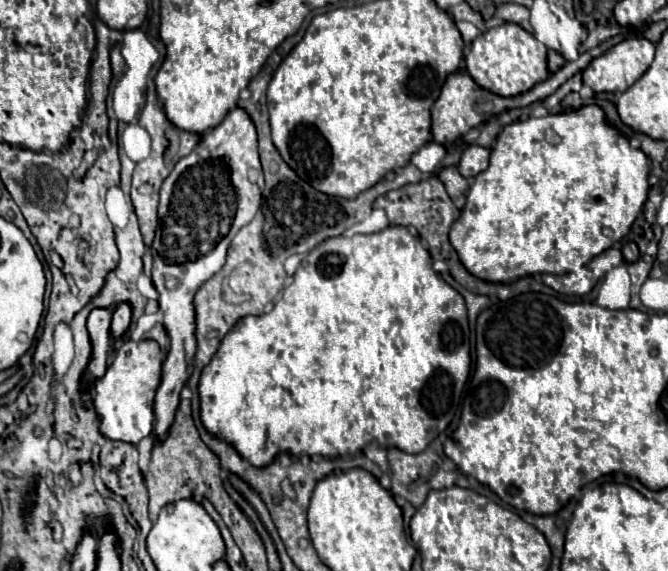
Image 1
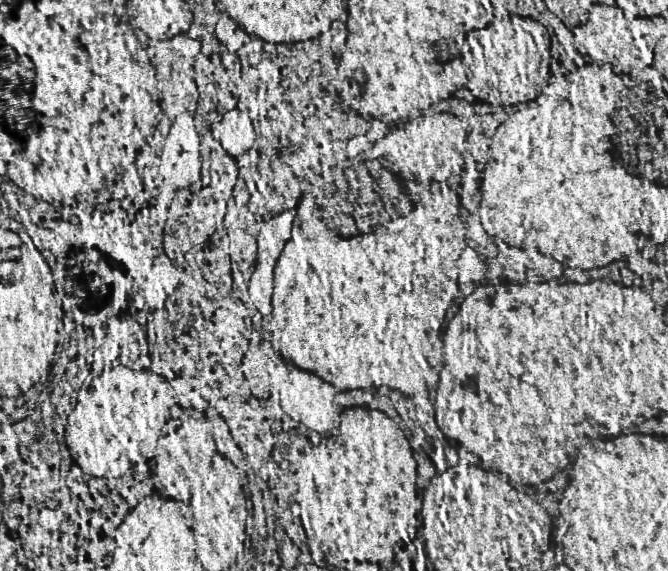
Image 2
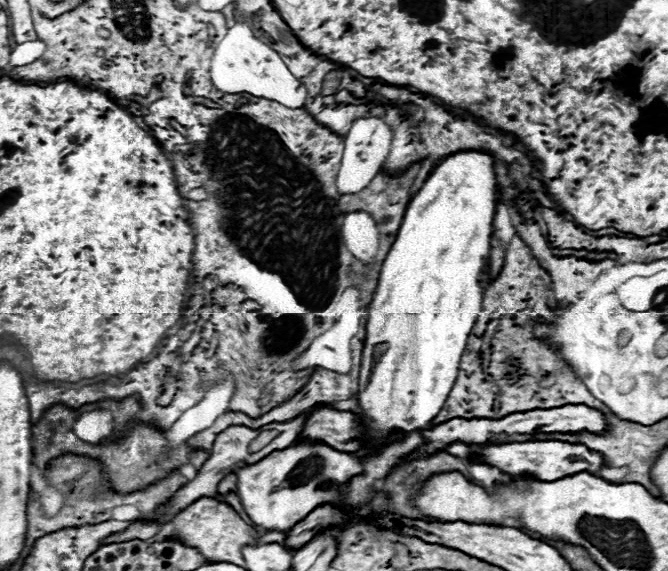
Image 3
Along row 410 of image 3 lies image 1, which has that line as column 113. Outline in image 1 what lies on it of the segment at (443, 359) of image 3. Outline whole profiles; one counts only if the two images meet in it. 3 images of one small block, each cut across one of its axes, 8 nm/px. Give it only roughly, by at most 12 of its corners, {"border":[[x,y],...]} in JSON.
{"border":[[124,340],[94,382],[102,434],[138,444],[154,428],[164,354]]}

